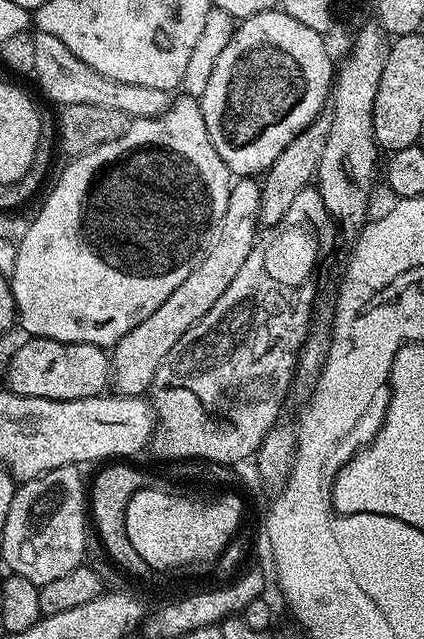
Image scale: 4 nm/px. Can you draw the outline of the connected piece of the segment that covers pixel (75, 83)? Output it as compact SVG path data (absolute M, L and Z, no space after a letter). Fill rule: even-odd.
M36 33L34 40L36 44L36 64L33 71L33 78L39 81L40 88L53 101L59 102L58 105L60 107L68 106L69 104L97 104L98 106L109 108L116 115L131 114L127 116L149 118L163 113L170 105L171 98L168 91L162 90L161 88L145 88L137 84L125 84L121 80L107 78L101 72L89 68L89 64L85 64L85 60L81 60L76 54L69 52L69 48L65 48L65 44L61 44L61 40L57 40L57 36Z

